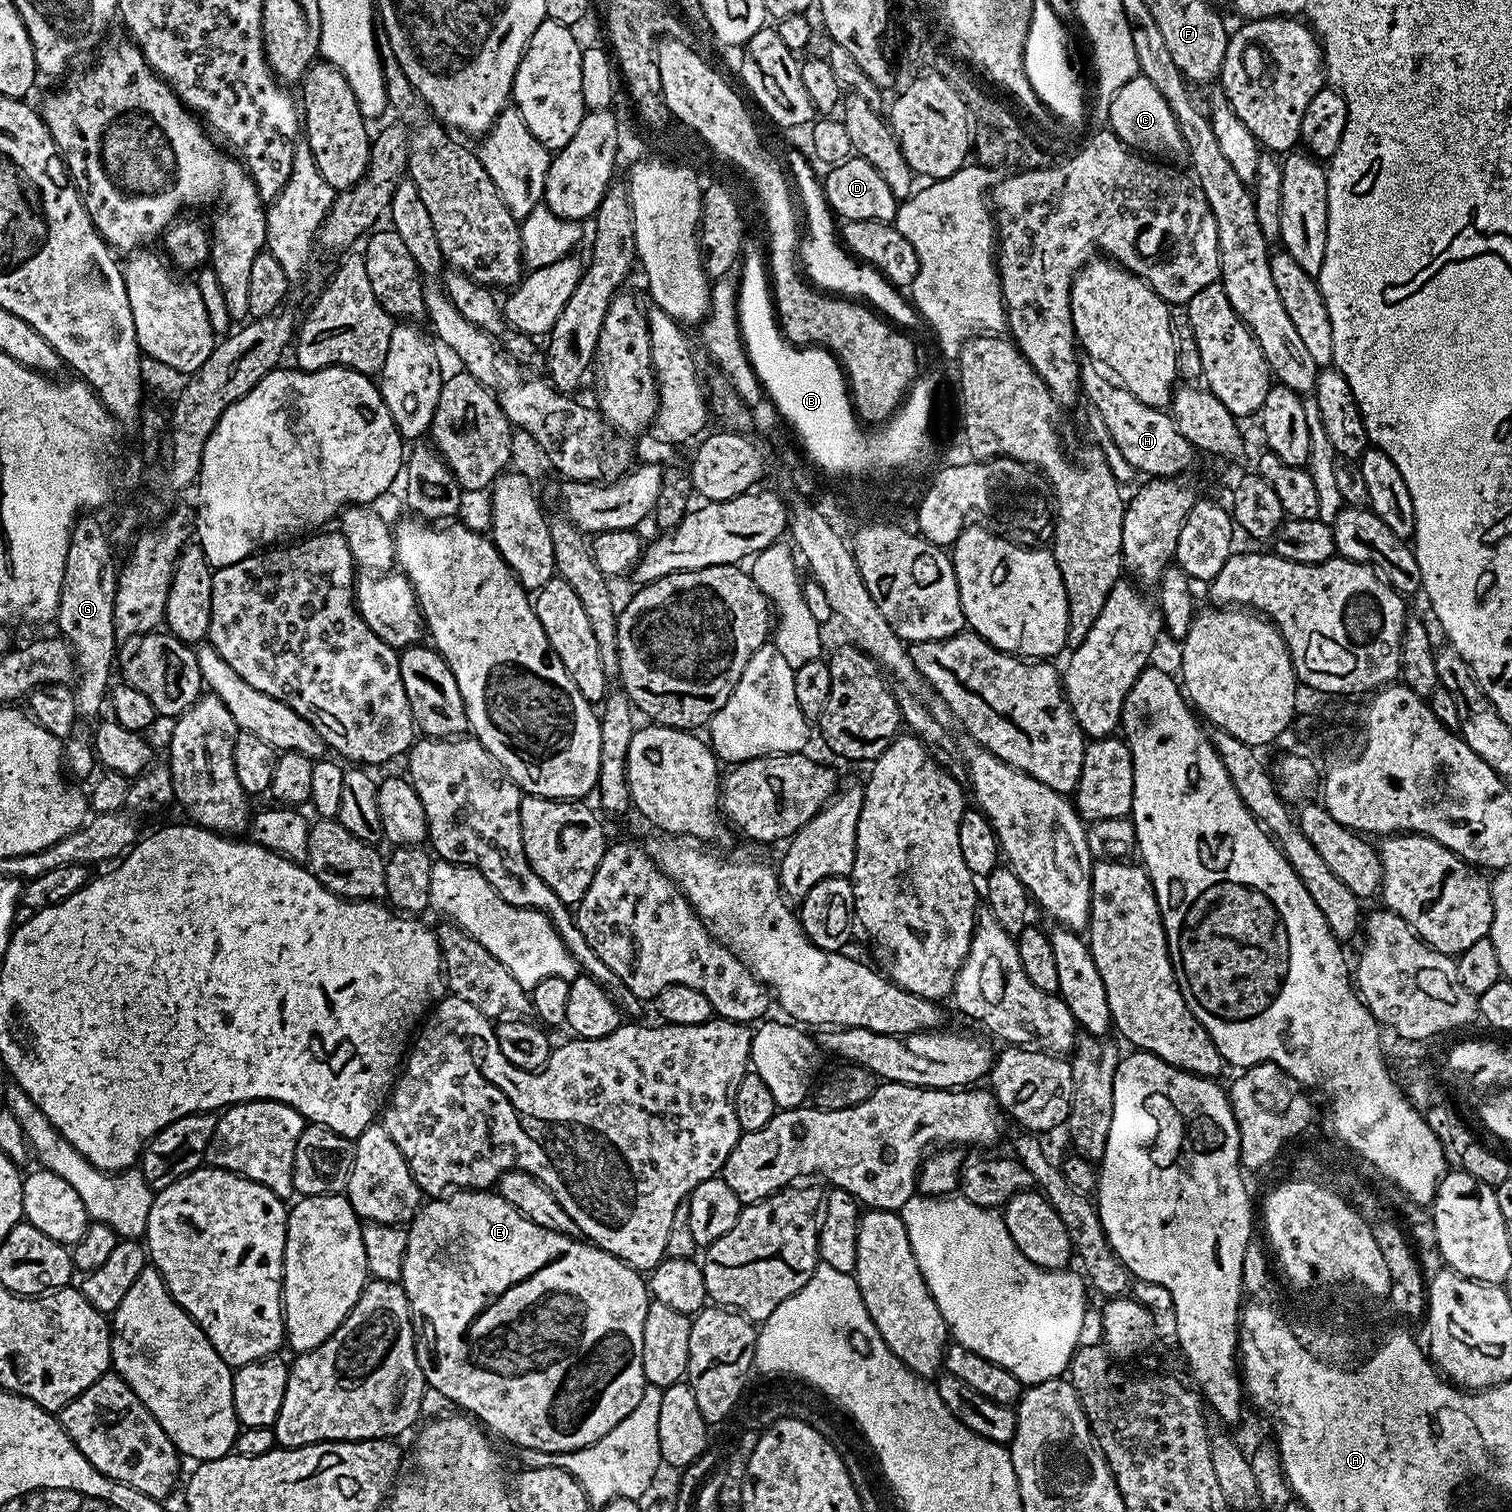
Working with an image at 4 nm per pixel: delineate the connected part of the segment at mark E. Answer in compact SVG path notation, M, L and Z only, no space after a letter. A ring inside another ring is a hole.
M456 1190L443 1198L429 1199L407 1229L406 1258L402 1262L399 1283L403 1284L406 1298L418 1321L416 1353L424 1371L425 1385L438 1390L449 1405L457 1404L460 1407L457 1409L480 1421L489 1433L497 1432L502 1439L516 1444L517 1449L533 1448L539 1452L573 1452L590 1446L614 1430L614 1426L618 1426L618 1422L622 1422L622 1418L638 1406L638 1398L642 1398L646 1387L642 1370L642 1330L646 1326L650 1293L645 1277L637 1269L591 1242L564 1236L561 1232L546 1230L530 1222L530 1218L514 1210L510 1202L492 1190Z

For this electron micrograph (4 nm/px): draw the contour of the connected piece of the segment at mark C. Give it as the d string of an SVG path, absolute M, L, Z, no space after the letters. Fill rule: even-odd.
M1139 74L1130 78L1130 82L1123 84L1107 104L1107 127L1129 148L1141 154L1151 154L1156 158L1176 156L1179 152L1181 155L1185 151L1186 145L1178 128L1178 122L1170 106L1166 106L1166 98L1162 98L1162 94L1154 90L1150 78Z

